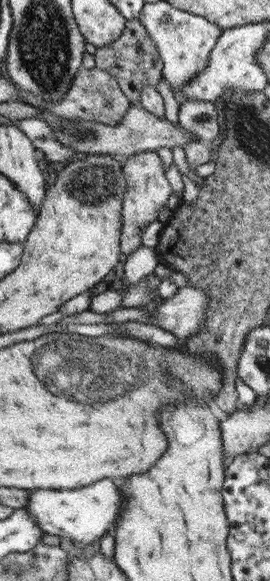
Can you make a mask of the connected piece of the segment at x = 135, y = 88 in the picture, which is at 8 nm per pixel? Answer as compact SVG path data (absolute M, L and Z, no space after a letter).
M138 18L127 20L125 29L118 38L108 46L97 48L97 52L93 55L96 68L113 75L130 102L140 101L141 90L146 85L157 87L162 77L163 60L152 37Z

